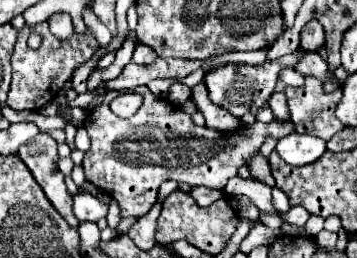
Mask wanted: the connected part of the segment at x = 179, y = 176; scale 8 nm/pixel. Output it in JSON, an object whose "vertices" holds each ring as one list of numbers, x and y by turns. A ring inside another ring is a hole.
{"vertices":[[144,85,128,91,144,95,144,103,134,117,120,119,110,111,110,101,116,95,126,93,124,89,108,91,104,101,88,113,84,121,84,127,92,139,92,147,84,155,82,163,86,179,102,191,108,191,120,203,122,217,146,215,156,201,160,183,168,179,176,179,190,187,204,185,208,189,222,191,226,181,234,177,240,167,246,167,246,161,258,153,268,137,282,139,294,133,294,123,280,119,242,125,242,133,218,133,216,129,194,125,190,115,182,113,178,105,154,97]]}

